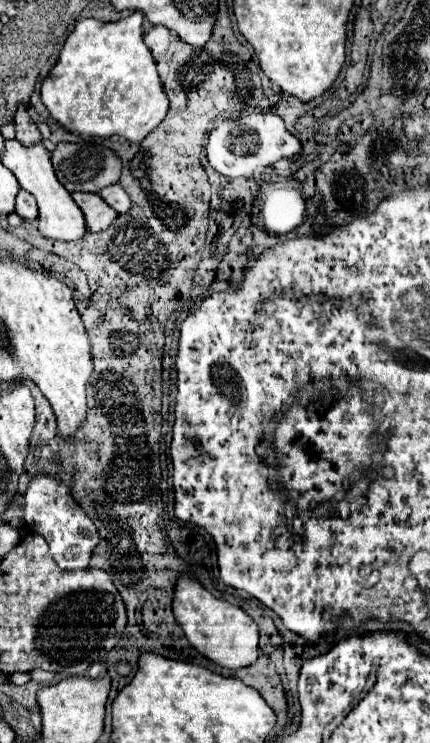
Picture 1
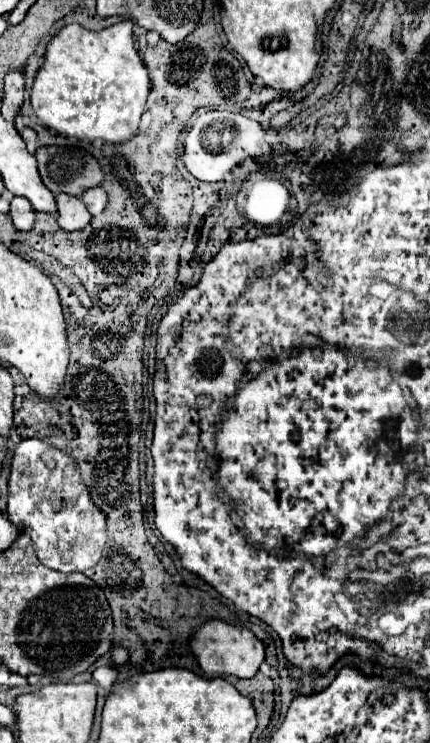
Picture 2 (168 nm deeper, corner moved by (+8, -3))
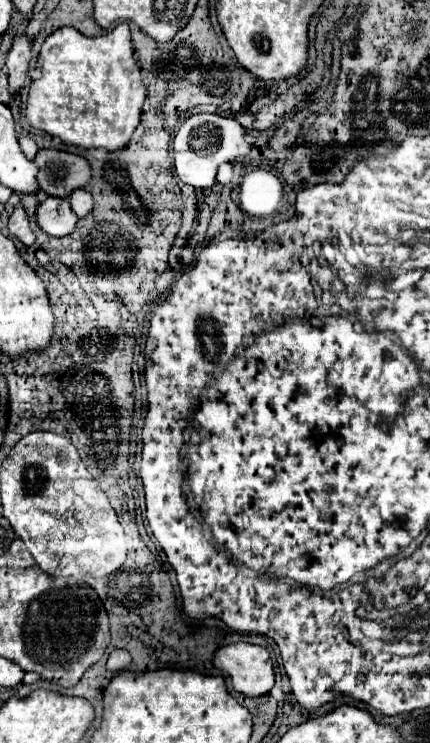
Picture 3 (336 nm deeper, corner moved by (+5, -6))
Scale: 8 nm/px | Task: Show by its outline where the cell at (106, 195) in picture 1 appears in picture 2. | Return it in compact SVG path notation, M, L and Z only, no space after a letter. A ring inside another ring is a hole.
M93 187L93 189L89 189L89 191L85 191L81 195L81 201L87 205L87 209L89 209L91 215L99 215L107 207L105 189L103 187Z

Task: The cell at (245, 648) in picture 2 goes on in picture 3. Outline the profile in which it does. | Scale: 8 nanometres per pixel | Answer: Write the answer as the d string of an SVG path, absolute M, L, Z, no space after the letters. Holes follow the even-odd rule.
M236 642L216 650L214 668L230 676L232 688L246 696L262 696L274 686L274 666L266 648Z

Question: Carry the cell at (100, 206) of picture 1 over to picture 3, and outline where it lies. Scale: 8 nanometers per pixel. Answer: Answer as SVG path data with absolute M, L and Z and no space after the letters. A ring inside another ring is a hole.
M48 198L36 210L38 226L50 236L70 236L78 224L76 214L68 206L68 198Z

